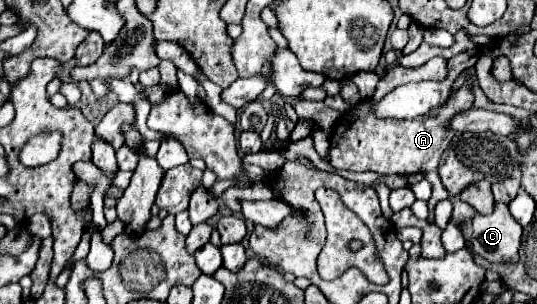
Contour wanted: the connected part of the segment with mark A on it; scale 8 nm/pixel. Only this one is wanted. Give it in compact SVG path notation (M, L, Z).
M462 84L458 92L452 90L452 96L442 110L430 112L428 116L416 120L374 118L368 110L368 102L360 102L356 112L346 114L346 120L342 120L334 128L330 146L330 164L340 170L352 170L352 172L374 170L378 174L414 174L414 172L424 174L436 170L440 154L444 152L444 148L452 138L452 134L446 132L450 118L458 112L472 108L472 104L474 104L474 92L470 84Z

